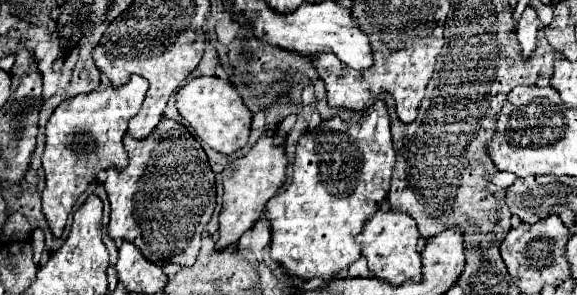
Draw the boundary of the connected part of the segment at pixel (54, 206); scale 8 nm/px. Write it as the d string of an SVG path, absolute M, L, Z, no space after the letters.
M134 74L120 88L108 84L100 90L78 94L76 98L62 102L50 116L46 124L46 150L42 156L46 174L46 188L42 192L42 212L46 214L50 230L56 238L62 236L72 206L76 204L78 196L86 190L86 186L96 178L96 174L110 166L126 166L128 160L122 136L128 130L128 120L140 110L146 90L146 78Z

